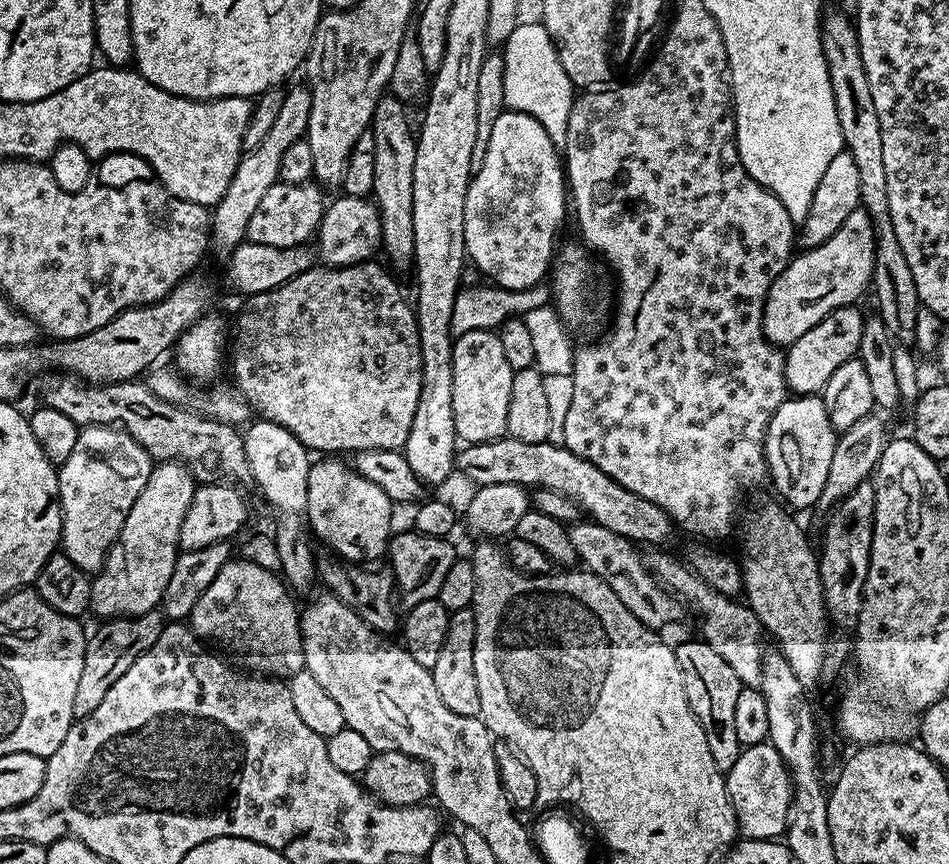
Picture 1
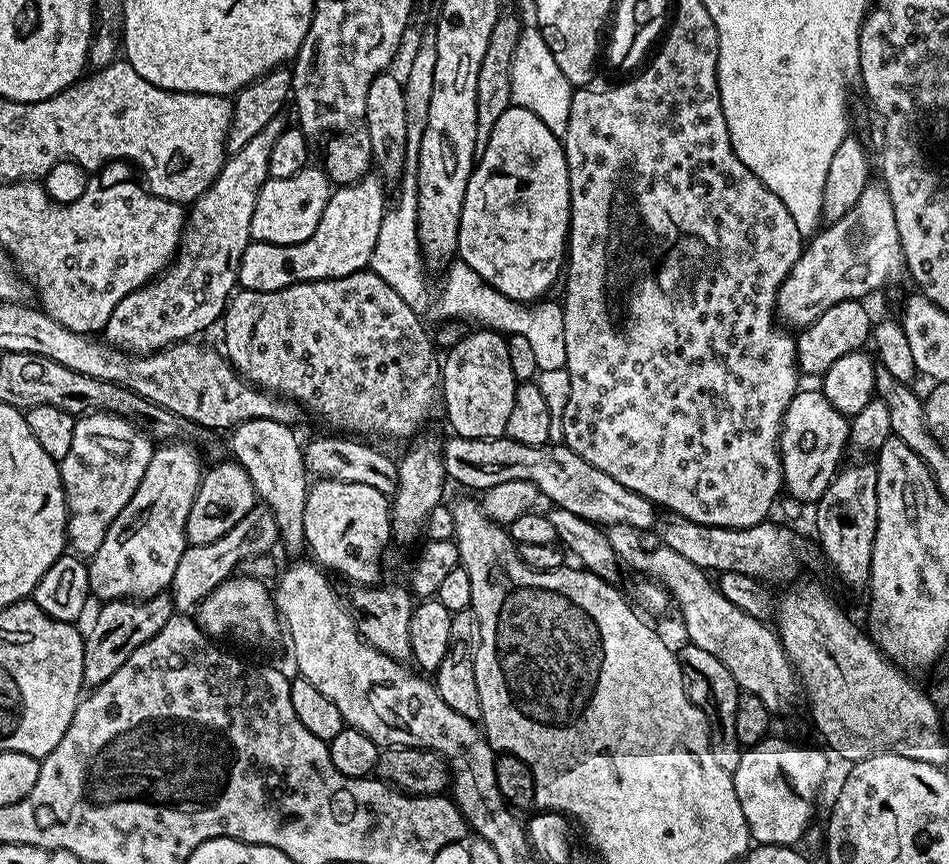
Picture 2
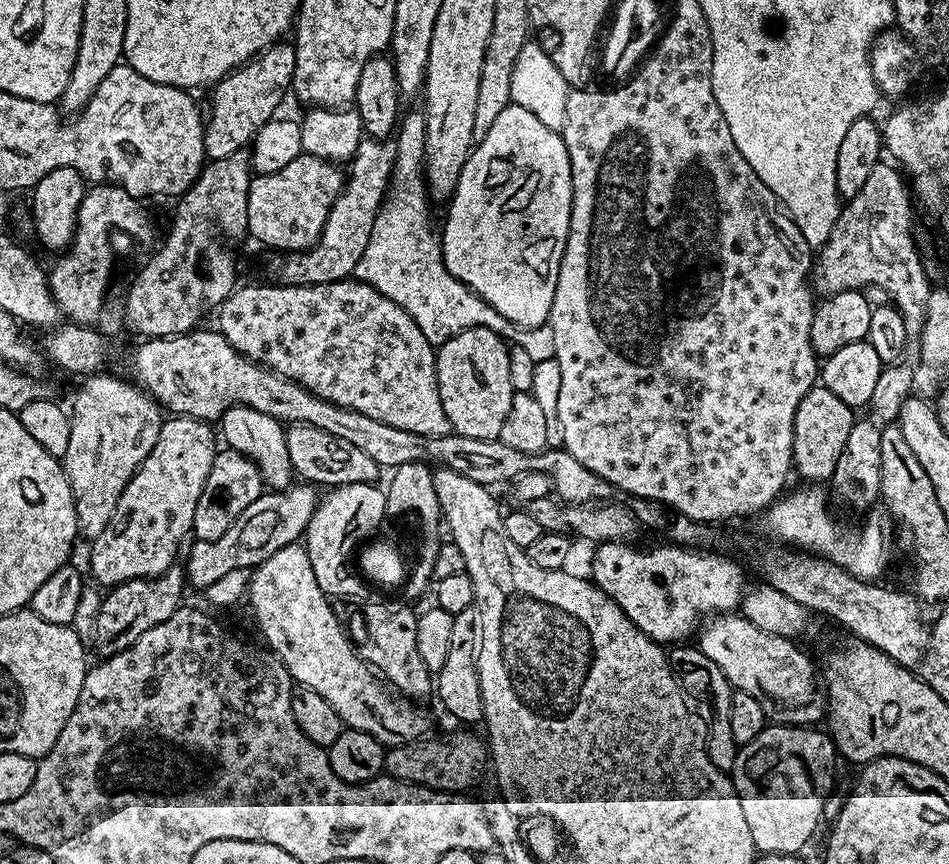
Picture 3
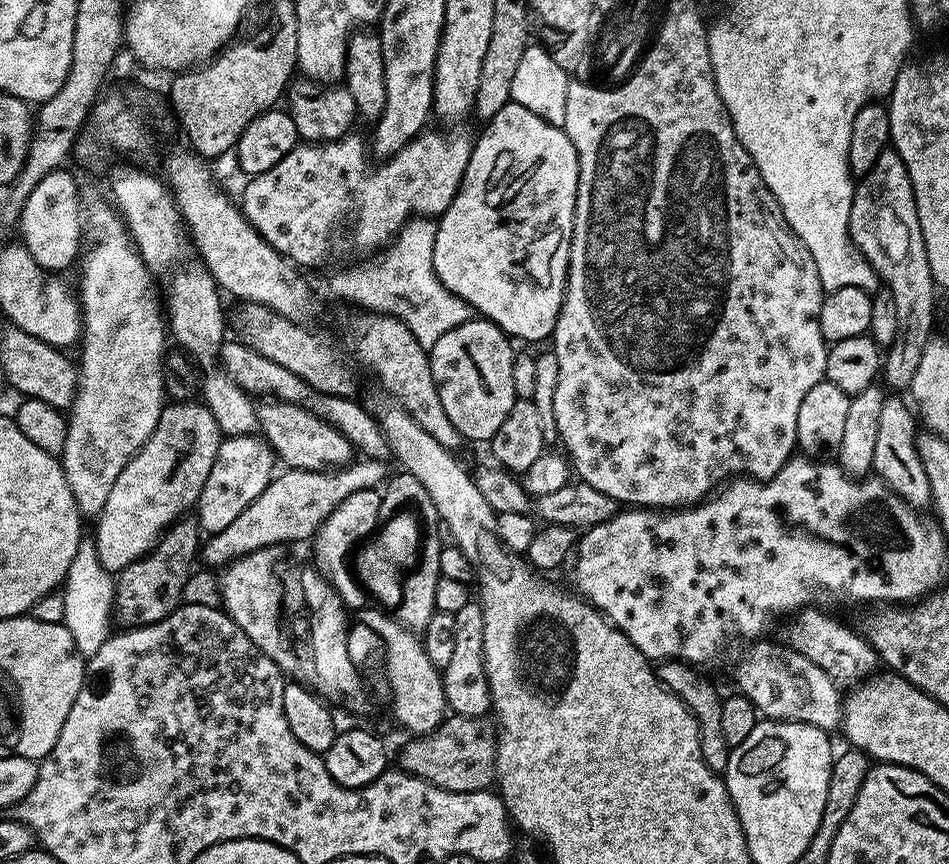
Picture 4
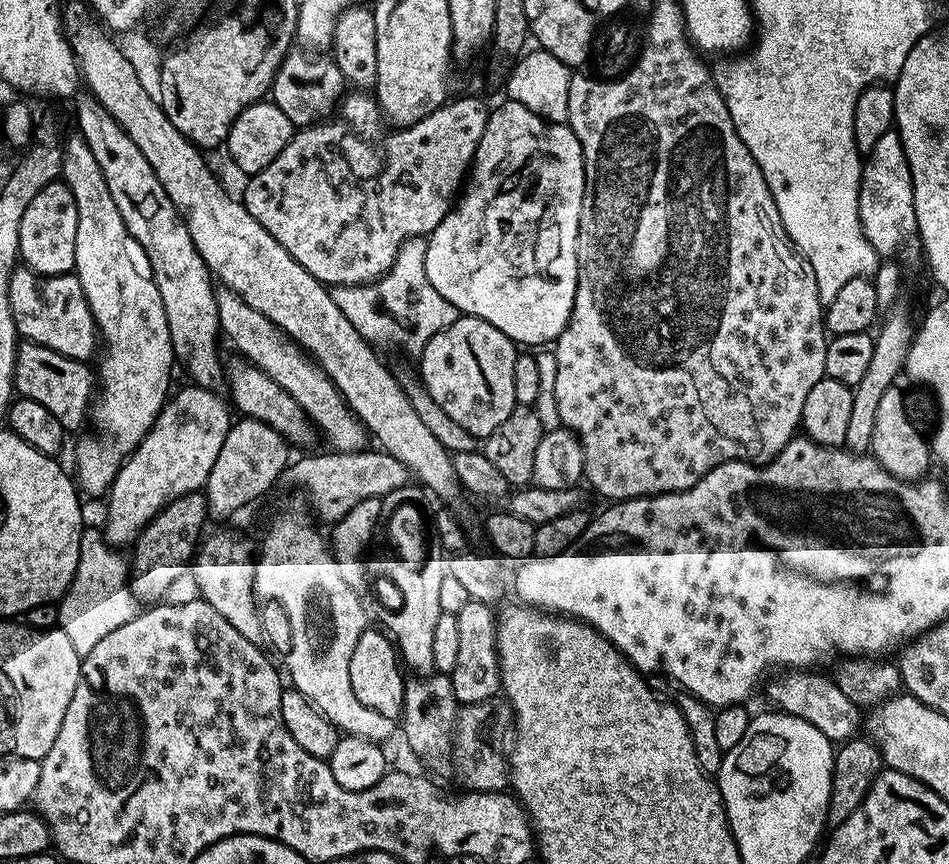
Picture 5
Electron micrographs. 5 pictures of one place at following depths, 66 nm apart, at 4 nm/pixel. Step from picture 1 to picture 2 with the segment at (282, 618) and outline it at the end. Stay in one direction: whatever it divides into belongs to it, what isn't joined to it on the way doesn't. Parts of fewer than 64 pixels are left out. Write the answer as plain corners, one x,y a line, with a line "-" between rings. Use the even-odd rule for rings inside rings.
232,576
219,584
200,604
195,620
205,633
213,638
221,638
236,630
244,630
245,638
250,642
268,642
282,634
279,613
271,591
261,579

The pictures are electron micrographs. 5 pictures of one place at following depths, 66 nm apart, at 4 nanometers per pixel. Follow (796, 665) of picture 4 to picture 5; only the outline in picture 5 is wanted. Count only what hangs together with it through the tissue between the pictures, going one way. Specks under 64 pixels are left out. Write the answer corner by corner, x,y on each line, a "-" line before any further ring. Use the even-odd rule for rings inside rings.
788,670
783,673
781,680
776,680
768,688
768,696
772,699
773,709
785,712
787,716
797,716
810,726
822,730
826,738
833,742
843,742
857,735
862,724
862,712
859,707
836,685
835,679
819,676
816,670

